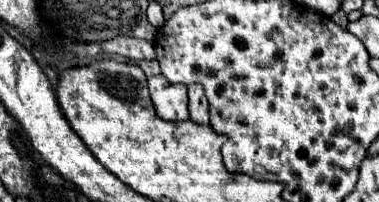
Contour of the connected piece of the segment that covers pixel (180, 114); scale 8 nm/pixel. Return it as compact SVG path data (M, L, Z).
M163 75L149 77L149 95L159 117L167 121L189 119L189 95L185 85L175 85Z

